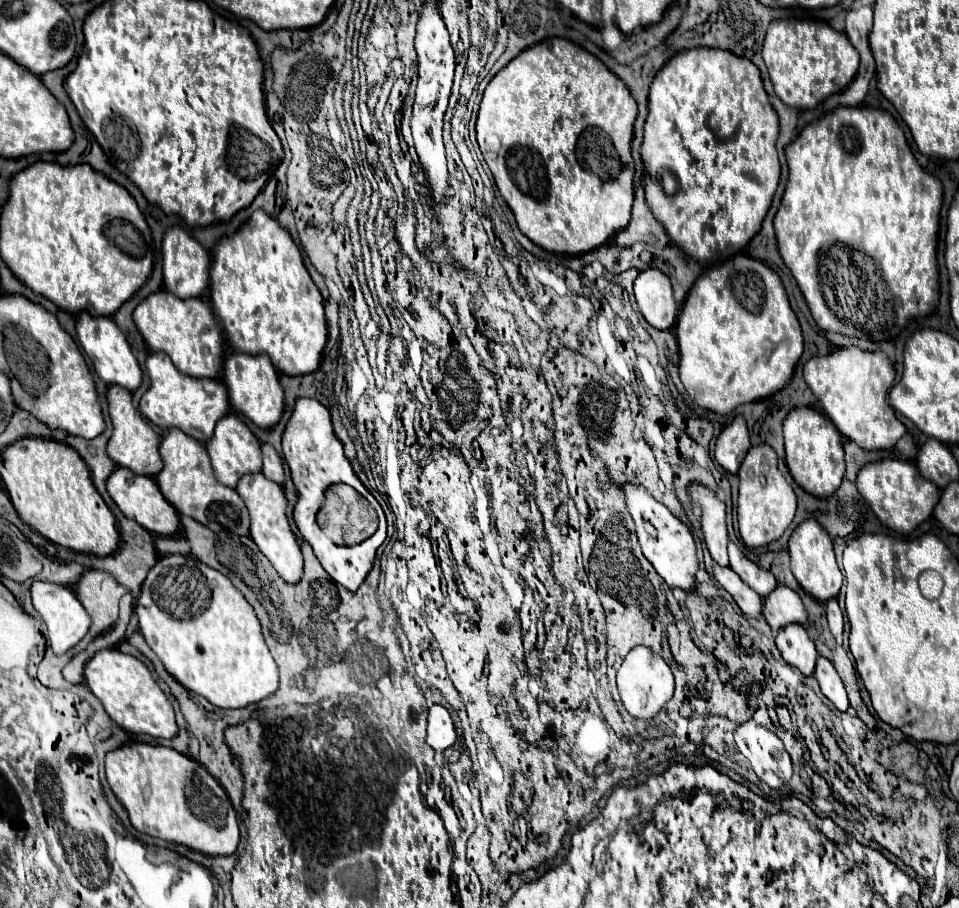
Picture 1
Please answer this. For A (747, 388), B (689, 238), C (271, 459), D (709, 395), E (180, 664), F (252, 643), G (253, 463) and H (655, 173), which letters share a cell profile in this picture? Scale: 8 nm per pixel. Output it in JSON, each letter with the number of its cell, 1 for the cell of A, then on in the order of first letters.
{"A":1,"B":2,"C":3,"D":1,"E":4,"F":4,"G":5,"H":2}

